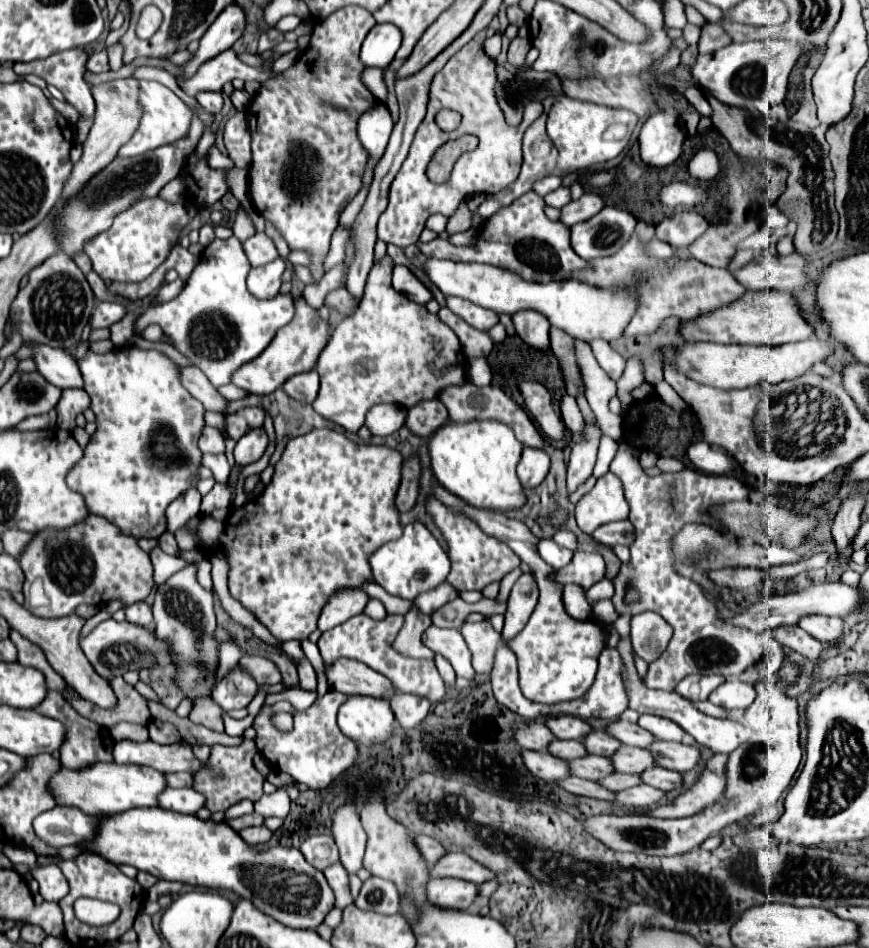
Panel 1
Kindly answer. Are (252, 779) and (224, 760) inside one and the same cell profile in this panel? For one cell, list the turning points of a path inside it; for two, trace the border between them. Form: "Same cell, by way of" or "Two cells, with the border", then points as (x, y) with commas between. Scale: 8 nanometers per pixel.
Same cell, by way of (234, 773)

